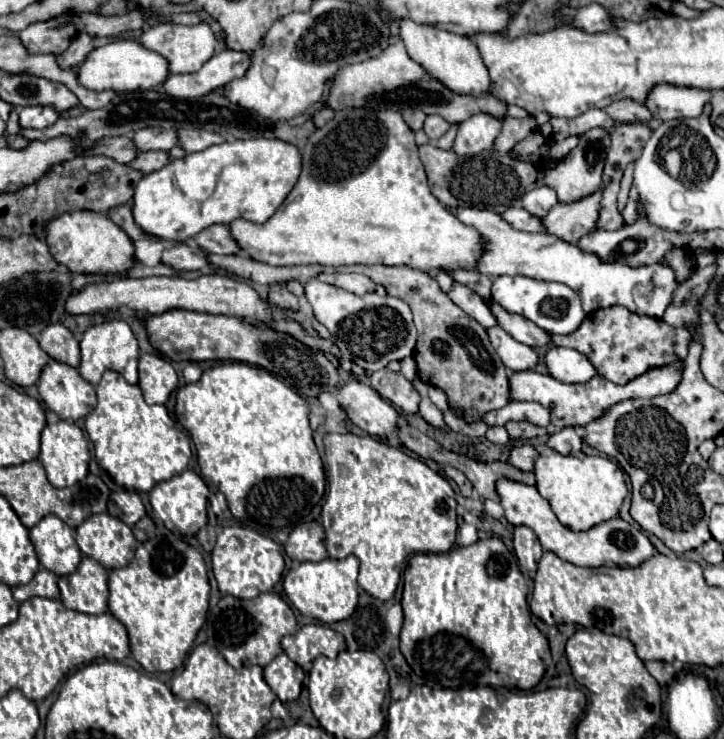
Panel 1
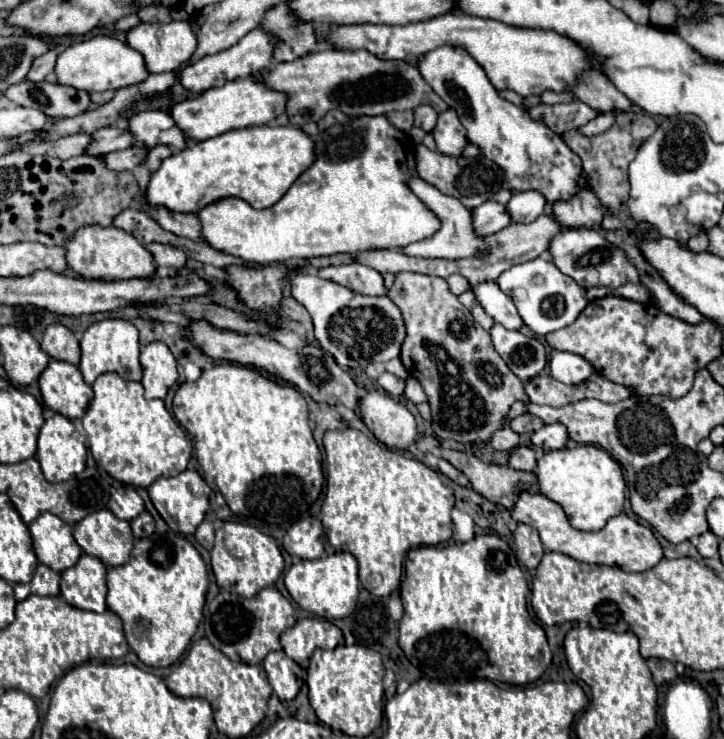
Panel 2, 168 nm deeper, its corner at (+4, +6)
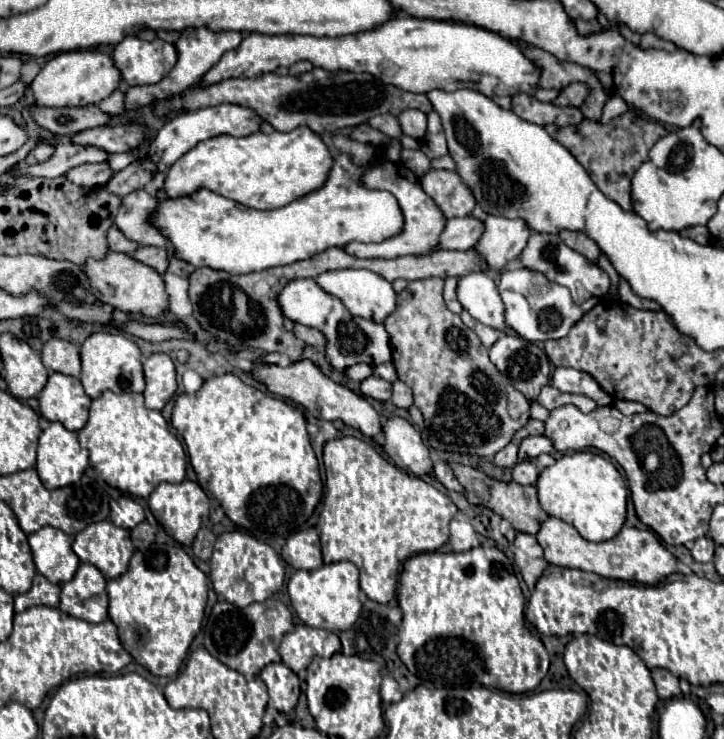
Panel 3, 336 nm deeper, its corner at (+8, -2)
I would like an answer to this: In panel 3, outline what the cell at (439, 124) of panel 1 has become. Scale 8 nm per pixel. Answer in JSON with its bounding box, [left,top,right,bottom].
[399,109,427,139]

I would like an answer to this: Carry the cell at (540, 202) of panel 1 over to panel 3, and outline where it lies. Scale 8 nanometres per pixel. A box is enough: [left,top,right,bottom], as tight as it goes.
[475,215,531,273]

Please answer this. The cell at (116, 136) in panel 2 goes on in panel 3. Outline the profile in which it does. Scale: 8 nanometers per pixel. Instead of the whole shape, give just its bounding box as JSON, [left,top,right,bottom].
[11,143,109,177]

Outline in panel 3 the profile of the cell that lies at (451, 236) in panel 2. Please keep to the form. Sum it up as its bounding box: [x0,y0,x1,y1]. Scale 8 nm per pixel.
[345,161,447,259]

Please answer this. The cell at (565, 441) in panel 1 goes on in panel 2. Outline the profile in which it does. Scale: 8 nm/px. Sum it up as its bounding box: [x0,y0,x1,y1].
[531,423,567,449]

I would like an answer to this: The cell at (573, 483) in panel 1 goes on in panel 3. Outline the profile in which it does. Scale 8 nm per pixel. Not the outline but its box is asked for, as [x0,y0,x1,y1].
[537,451,627,541]

